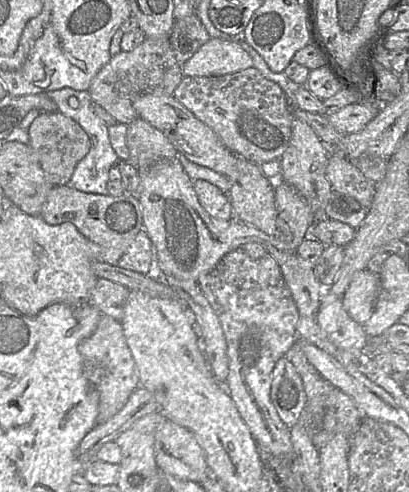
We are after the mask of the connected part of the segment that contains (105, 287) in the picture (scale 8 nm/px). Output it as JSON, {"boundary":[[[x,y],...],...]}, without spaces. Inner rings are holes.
{"boundary":[[[97,278],[91,298],[102,315],[110,316],[120,322],[129,294],[130,290],[120,283]]]}

